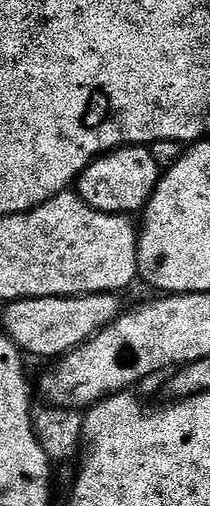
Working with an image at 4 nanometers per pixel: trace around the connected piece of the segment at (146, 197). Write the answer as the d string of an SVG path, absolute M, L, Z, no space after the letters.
M127 145L124 149L115 149L90 163L77 178L75 189L88 205L104 213L140 214L151 199L162 172L155 159L151 159L148 147Z

